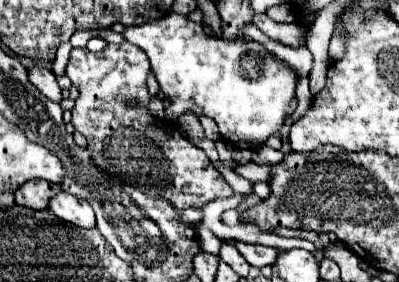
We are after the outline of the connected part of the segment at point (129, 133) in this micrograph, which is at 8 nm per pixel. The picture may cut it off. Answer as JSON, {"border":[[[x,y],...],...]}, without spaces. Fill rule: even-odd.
{"border":[[[130,42],[122,44],[108,44],[102,52],[90,52],[88,48],[74,48],[66,66],[66,76],[72,80],[72,86],[78,88],[80,96],[72,108],[72,126],[86,136],[88,150],[92,162],[104,172],[124,172],[124,180],[134,188],[140,188],[144,194],[154,198],[166,198],[174,208],[198,208],[210,200],[224,198],[232,194],[232,188],[222,178],[222,174],[212,166],[204,150],[196,148],[188,138],[182,136],[178,124],[158,120],[148,110],[150,92],[146,86],[146,76],[150,72],[150,62],[138,46]],[[128,100],[136,100],[138,106],[130,106]]]}

